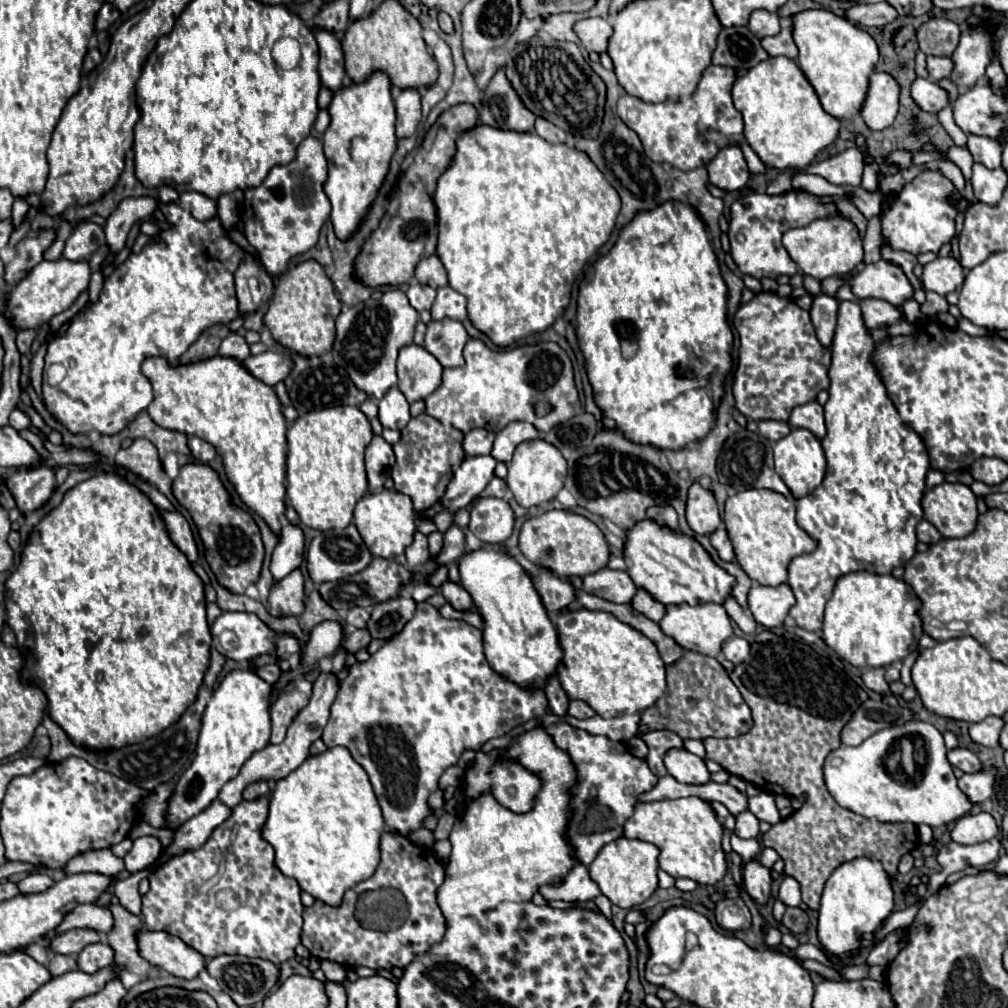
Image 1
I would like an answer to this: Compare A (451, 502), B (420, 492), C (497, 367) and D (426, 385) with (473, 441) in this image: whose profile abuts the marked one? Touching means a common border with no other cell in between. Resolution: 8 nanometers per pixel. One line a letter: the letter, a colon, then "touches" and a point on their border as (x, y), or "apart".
A: touches (479, 454)
B: touches (462, 445)
C: touches (482, 428)
D: apart

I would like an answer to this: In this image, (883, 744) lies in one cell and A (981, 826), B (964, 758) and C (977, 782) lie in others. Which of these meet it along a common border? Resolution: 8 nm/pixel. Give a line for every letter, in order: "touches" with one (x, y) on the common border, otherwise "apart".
A: touches (964, 815)
B: touches (948, 759)
C: touches (964, 793)

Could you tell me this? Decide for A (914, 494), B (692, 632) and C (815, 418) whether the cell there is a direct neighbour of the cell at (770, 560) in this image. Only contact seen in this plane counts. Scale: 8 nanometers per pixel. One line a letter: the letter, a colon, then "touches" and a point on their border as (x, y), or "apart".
A: touches (807, 533)
B: apart
C: apart

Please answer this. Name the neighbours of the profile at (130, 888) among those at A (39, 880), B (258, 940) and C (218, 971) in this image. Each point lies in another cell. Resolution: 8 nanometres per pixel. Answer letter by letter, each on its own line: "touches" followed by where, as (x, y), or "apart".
A: apart
B: touches (142, 904)
C: apart

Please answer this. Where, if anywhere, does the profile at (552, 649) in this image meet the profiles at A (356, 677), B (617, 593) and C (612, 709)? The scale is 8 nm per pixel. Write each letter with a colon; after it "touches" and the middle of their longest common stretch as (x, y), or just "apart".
A: touches (498, 672)
B: apart
C: touches (559, 646)

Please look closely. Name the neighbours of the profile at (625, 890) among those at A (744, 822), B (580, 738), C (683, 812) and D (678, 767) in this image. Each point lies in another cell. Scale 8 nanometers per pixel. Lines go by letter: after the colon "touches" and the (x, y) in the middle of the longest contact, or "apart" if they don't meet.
A: apart
B: touches (602, 847)
C: touches (647, 841)
D: apart

